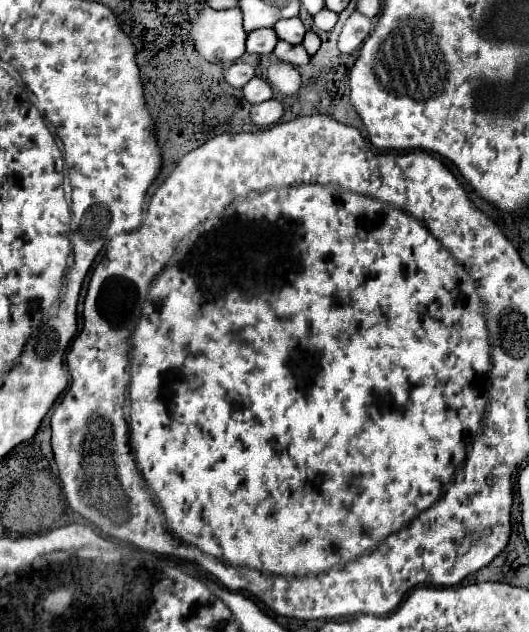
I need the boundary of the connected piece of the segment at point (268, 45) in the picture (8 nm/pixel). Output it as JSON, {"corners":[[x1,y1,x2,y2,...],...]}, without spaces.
{"corners":[[257,29,247,35,247,53,255,55,267,55,275,49,277,45,277,35,273,29]]}

